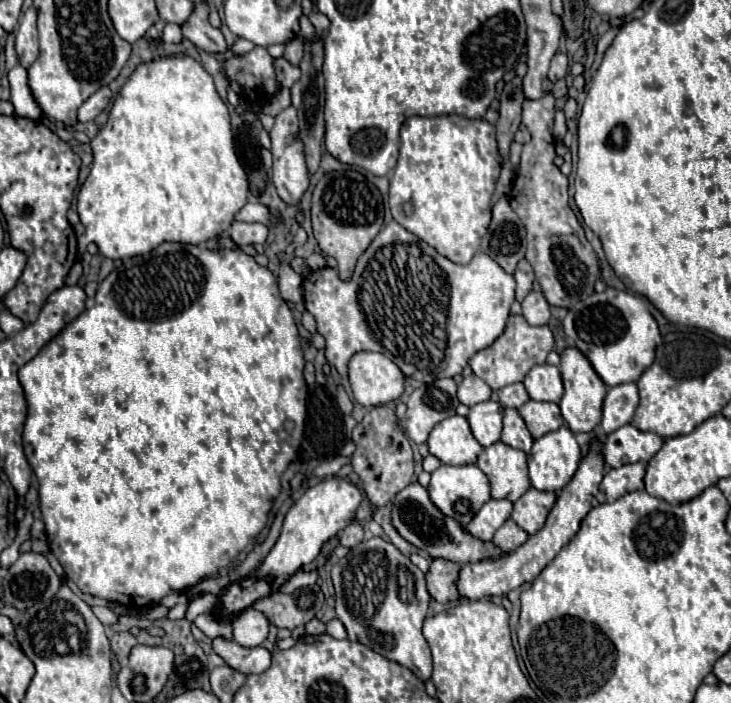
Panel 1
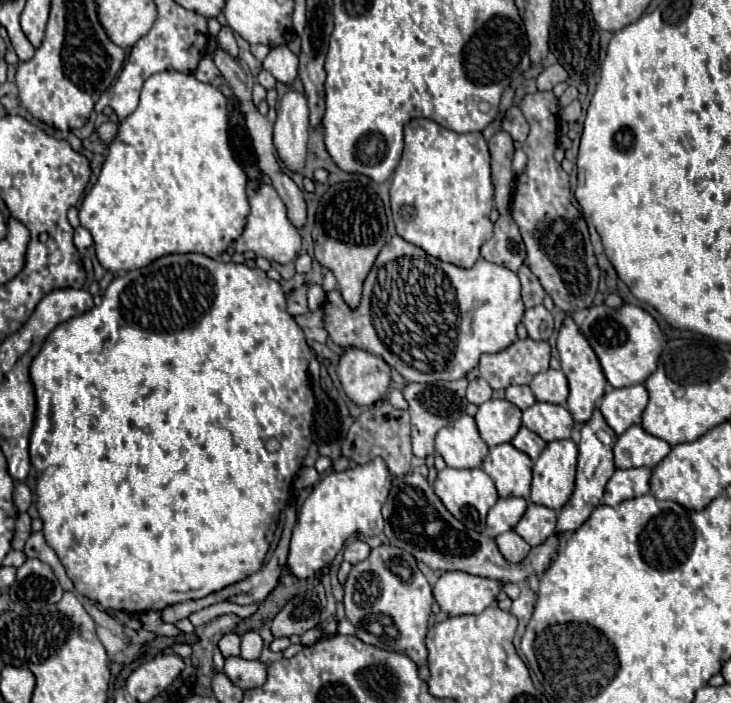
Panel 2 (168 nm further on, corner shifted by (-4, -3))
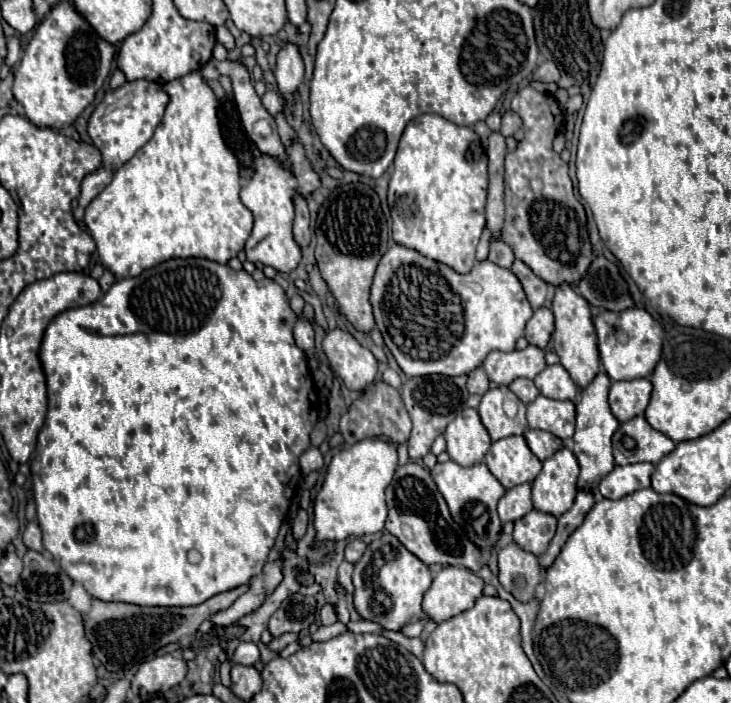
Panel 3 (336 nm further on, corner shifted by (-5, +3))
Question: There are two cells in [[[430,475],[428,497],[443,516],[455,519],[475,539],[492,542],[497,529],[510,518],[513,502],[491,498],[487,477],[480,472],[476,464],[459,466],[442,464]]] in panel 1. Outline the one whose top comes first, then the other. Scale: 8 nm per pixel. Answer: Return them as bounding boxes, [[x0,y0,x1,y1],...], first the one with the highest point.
[[427,464,492,526],[462,498,513,542]]

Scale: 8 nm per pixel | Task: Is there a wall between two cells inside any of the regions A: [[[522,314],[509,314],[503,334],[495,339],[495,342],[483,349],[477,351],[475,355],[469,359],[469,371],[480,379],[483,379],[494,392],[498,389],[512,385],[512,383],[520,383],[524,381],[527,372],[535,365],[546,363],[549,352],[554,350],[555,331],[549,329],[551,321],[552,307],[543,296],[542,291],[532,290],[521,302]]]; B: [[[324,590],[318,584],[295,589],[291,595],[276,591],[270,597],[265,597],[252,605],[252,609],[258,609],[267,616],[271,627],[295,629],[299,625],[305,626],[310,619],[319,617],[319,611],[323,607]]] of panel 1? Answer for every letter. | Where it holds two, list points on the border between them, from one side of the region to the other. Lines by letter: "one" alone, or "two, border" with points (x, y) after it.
A: two, border (522, 313), (522, 316), (531, 324), (548, 324)
B: one

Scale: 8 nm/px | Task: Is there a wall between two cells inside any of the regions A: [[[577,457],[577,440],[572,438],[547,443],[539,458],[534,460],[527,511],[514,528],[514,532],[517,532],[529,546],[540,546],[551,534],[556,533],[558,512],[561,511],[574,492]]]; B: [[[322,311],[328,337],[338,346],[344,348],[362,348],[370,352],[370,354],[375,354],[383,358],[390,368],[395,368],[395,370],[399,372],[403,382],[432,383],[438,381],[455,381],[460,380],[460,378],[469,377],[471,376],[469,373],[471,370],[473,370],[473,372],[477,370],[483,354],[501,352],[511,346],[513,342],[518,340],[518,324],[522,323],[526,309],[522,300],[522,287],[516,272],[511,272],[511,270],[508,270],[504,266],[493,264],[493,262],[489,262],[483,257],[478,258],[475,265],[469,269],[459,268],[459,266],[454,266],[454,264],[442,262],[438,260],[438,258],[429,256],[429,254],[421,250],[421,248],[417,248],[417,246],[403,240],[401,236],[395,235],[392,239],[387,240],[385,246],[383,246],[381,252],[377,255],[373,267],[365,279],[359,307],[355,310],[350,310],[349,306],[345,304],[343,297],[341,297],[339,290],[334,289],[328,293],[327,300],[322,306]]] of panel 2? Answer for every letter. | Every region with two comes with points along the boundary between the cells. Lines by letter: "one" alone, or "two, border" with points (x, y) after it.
A: two, border (528, 501), (546, 505), (557, 513)
B: one

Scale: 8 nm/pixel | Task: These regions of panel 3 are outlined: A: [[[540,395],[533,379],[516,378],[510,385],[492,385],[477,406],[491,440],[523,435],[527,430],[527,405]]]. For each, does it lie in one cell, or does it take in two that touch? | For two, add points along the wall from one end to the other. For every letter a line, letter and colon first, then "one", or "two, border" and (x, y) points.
A: two, border (507, 387), (517, 396), (527, 404)

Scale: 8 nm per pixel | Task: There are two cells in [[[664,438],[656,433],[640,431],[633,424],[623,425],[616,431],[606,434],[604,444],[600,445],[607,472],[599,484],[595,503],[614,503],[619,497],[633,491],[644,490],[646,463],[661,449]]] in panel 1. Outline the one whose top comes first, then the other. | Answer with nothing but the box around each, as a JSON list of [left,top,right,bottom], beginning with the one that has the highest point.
[[600,424,664,468],[595,461,646,503]]

